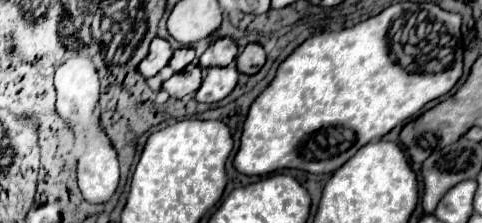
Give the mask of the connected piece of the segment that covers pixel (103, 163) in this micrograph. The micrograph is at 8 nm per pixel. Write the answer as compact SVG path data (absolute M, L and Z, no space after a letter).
M75 56L63 62L55 74L55 88L57 88L57 112L71 124L77 142L83 146L83 156L79 158L77 164L79 188L87 202L105 204L107 200L111 200L111 196L119 186L119 162L107 134L101 128L99 116L95 114L95 106L99 100L99 76L91 58Z

